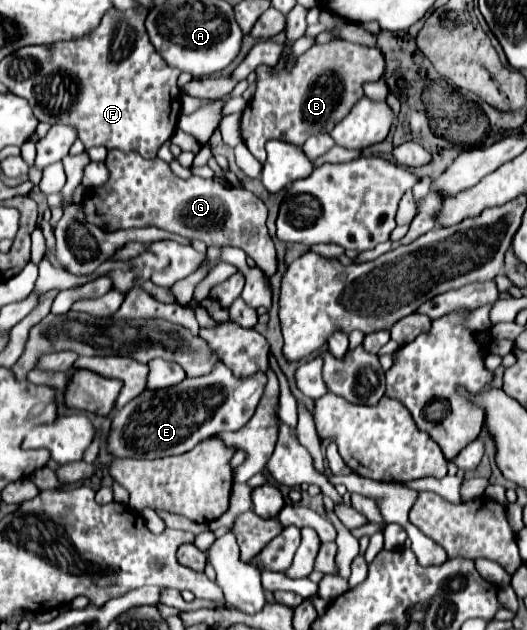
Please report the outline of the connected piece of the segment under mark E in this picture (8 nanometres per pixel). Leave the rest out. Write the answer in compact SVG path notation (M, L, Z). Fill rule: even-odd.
M221 360L205 376L185 378L181 384L163 390L143 390L143 394L115 414L107 436L109 452L117 458L163 458L185 454L195 448L199 440L223 430L235 432L245 426L257 410L263 390L265 372L237 378Z

